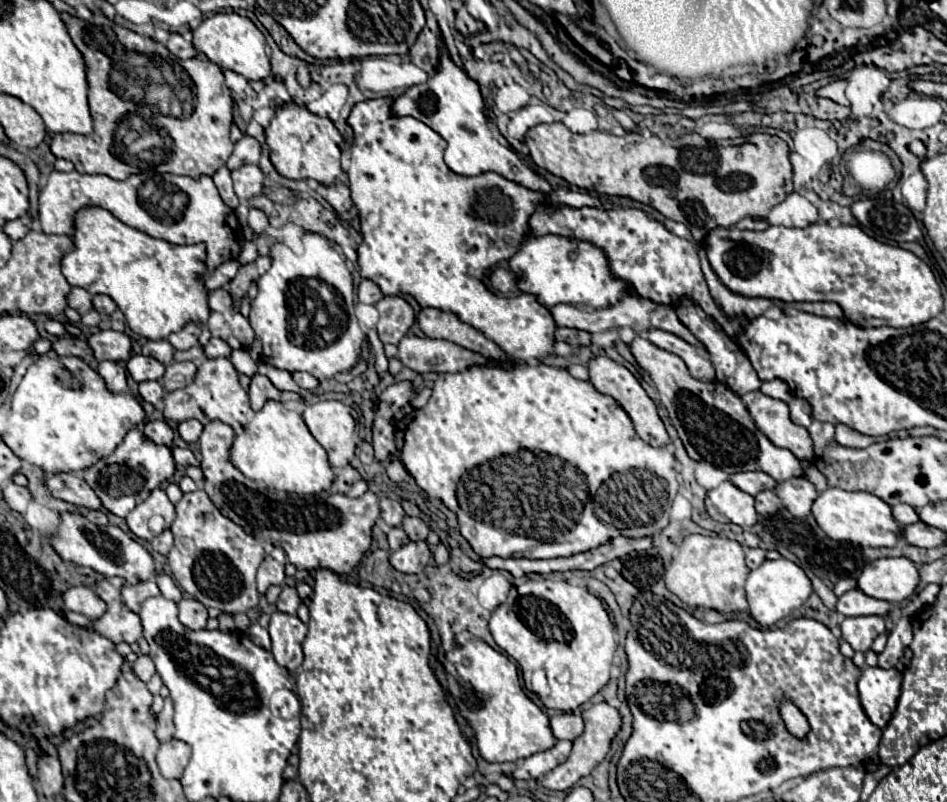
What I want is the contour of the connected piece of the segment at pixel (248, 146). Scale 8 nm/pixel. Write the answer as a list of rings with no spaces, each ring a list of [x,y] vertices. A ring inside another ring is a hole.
[[[244,135],[240,141],[234,143],[234,151],[232,155],[228,157],[226,161],[226,167],[230,171],[246,165],[246,163],[258,163],[258,157],[260,157],[260,145],[254,137],[248,137]]]

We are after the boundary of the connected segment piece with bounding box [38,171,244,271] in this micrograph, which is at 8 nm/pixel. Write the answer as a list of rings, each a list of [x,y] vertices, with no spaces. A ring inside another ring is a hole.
[[[52,171],[46,187],[40,191],[38,213],[42,231],[72,237],[74,217],[82,207],[102,207],[128,227],[134,227],[142,233],[148,233],[150,237],[164,239],[174,245],[206,243],[206,263],[210,271],[214,271],[224,261],[236,259],[244,243],[244,233],[234,211],[222,203],[218,189],[208,175],[192,179],[186,175],[138,173],[130,175],[124,181],[114,181],[106,175]]]

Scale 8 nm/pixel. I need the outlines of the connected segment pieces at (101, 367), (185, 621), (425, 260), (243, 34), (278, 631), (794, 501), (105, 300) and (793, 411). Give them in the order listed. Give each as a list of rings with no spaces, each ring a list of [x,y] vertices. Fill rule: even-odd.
[[[102,361],[98,363],[98,373],[106,383],[106,389],[110,393],[124,393],[128,383],[126,383],[126,371],[122,367],[118,367],[118,363],[110,363],[110,361]]]
[[[182,599],[182,603],[178,603],[178,619],[184,627],[188,627],[192,631],[198,631],[198,629],[206,627],[208,611],[196,599]]]
[[[380,97],[380,99],[368,99],[368,101],[360,101],[352,107],[346,123],[350,125],[352,129],[352,151],[350,151],[350,167],[348,167],[348,181],[350,181],[350,195],[352,195],[352,201],[356,203],[358,207],[358,213],[360,213],[360,225],[362,225],[362,233],[364,233],[364,241],[358,245],[358,267],[360,267],[360,275],[366,277],[366,279],[372,279],[384,295],[398,295],[398,293],[406,293],[406,295],[412,295],[420,307],[434,307],[434,309],[440,309],[440,311],[446,311],[446,313],[454,313],[462,323],[468,323],[472,325],[476,331],[480,331],[482,335],[486,335],[488,339],[492,339],[508,357],[516,359],[516,361],[522,361],[526,363],[528,359],[544,359],[548,355],[554,353],[554,331],[556,331],[556,323],[552,319],[552,313],[546,305],[542,305],[538,301],[536,295],[522,293],[519,296],[497,296],[488,291],[488,287],[484,285],[484,271],[492,269],[498,265],[498,259],[510,259],[514,253],[518,253],[520,245],[526,241],[526,237],[530,235],[530,217],[532,213],[536,211],[538,205],[544,205],[544,203],[550,203],[548,197],[540,191],[532,191],[532,189],[526,189],[524,185],[520,183],[514,183],[498,173],[482,173],[482,175],[476,175],[476,177],[464,177],[464,175],[458,175],[454,171],[450,171],[450,167],[446,167],[444,159],[442,159],[442,153],[446,149],[446,141],[434,131],[430,129],[426,123],[414,119],[414,117],[396,117],[392,115],[392,103],[394,99],[392,97]]]
[[[216,13],[204,19],[194,29],[194,47],[204,53],[212,63],[244,75],[248,81],[258,81],[270,75],[270,59],[266,55],[266,37],[246,17],[236,13]]]
[[[274,611],[270,617],[268,633],[272,639],[272,655],[280,667],[294,673],[302,665],[302,641],[308,627],[298,619],[298,615],[286,615]]]
[[[788,479],[776,487],[776,495],[782,499],[784,507],[794,515],[794,517],[808,517],[814,499],[818,497],[816,487],[806,479]]]
[[[94,295],[92,297],[92,303],[94,303],[94,309],[98,313],[106,313],[106,315],[112,315],[116,311],[116,303],[108,297],[108,295]]]
[[[795,396],[788,405],[790,405],[790,417],[794,419],[794,423],[803,427],[810,427],[813,421],[810,403]]]

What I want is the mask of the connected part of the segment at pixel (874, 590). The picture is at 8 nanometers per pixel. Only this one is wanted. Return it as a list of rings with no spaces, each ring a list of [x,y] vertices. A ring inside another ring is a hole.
[[[890,557],[866,565],[858,579],[858,589],[874,599],[900,603],[916,591],[918,583],[920,575],[910,559]]]

